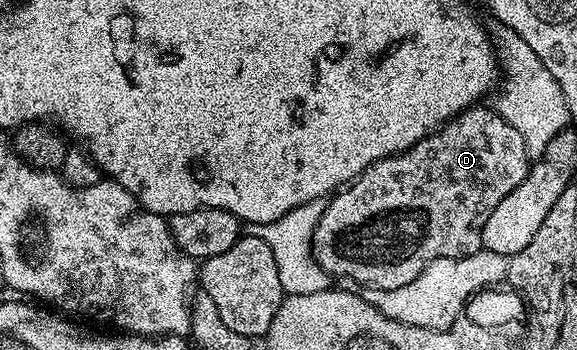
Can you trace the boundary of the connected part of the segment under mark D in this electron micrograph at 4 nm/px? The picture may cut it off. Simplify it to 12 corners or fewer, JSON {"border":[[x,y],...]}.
{"border":[[464,110],[325,204],[316,263],[379,291],[480,250],[528,177]]}

